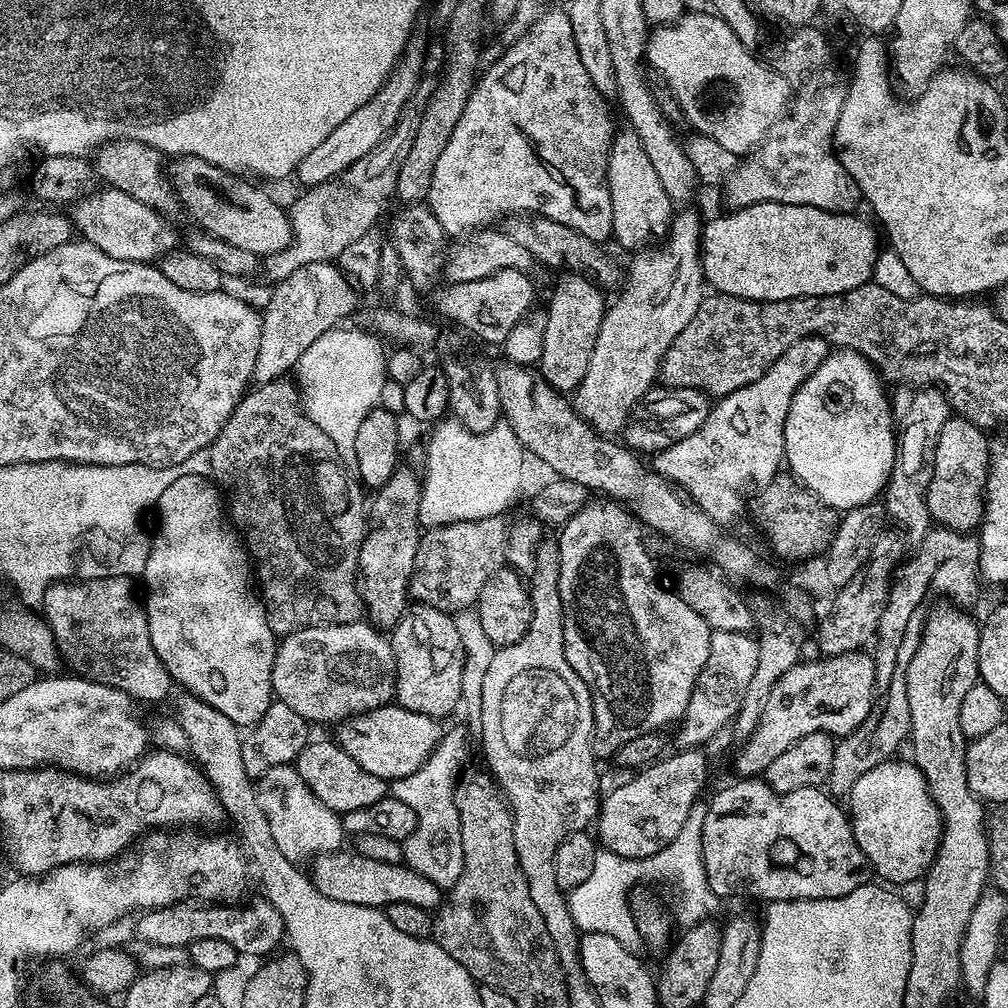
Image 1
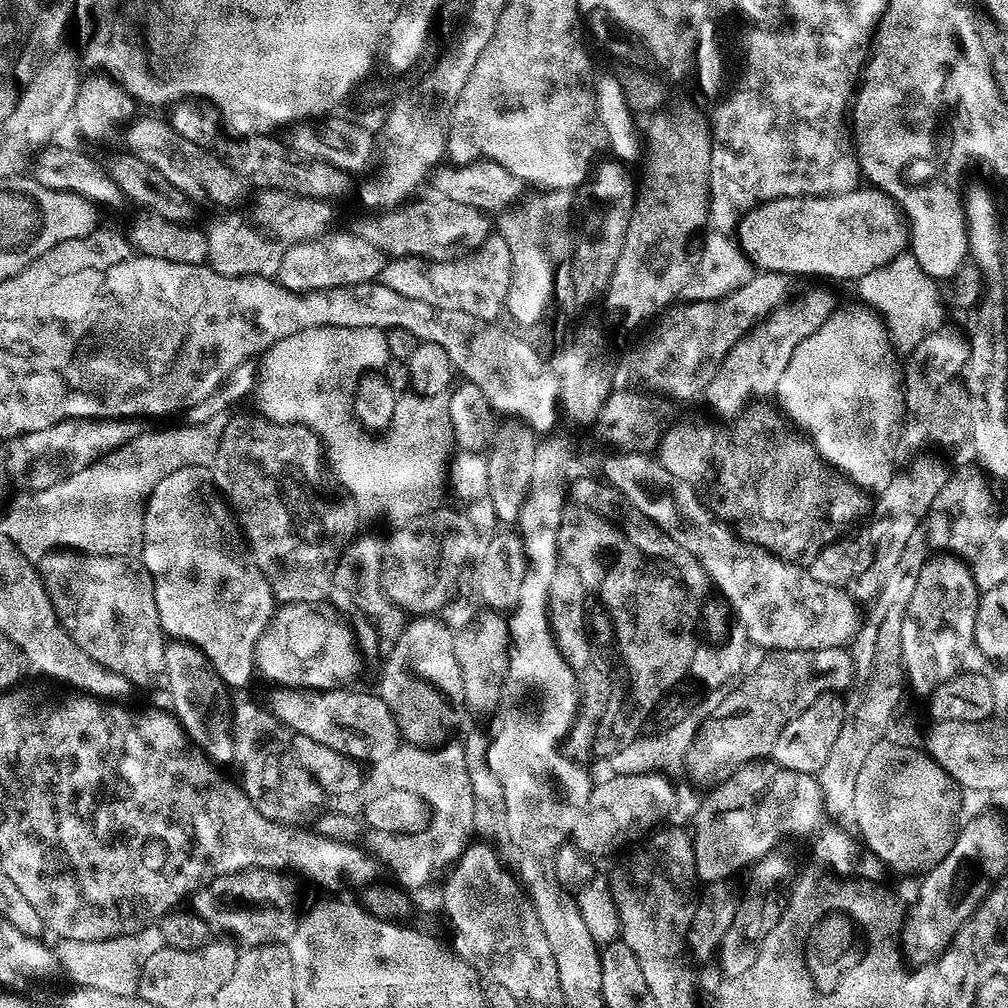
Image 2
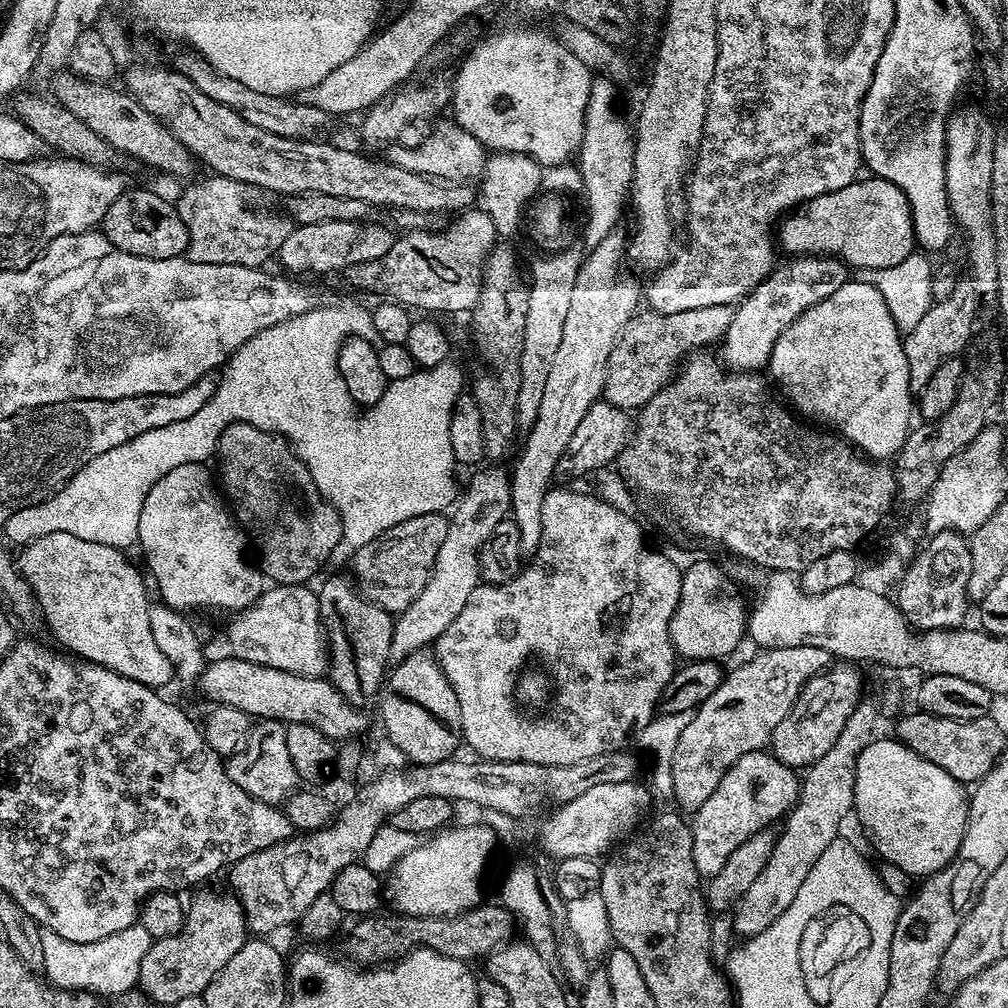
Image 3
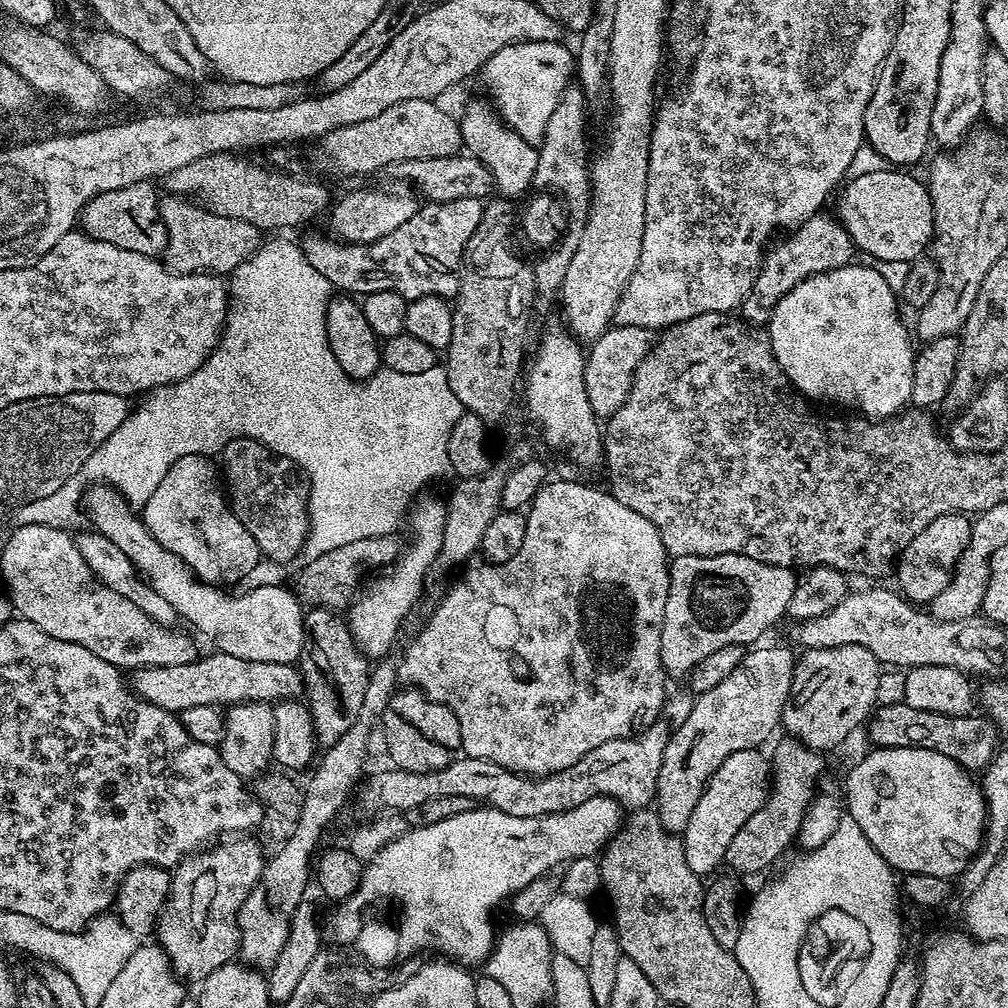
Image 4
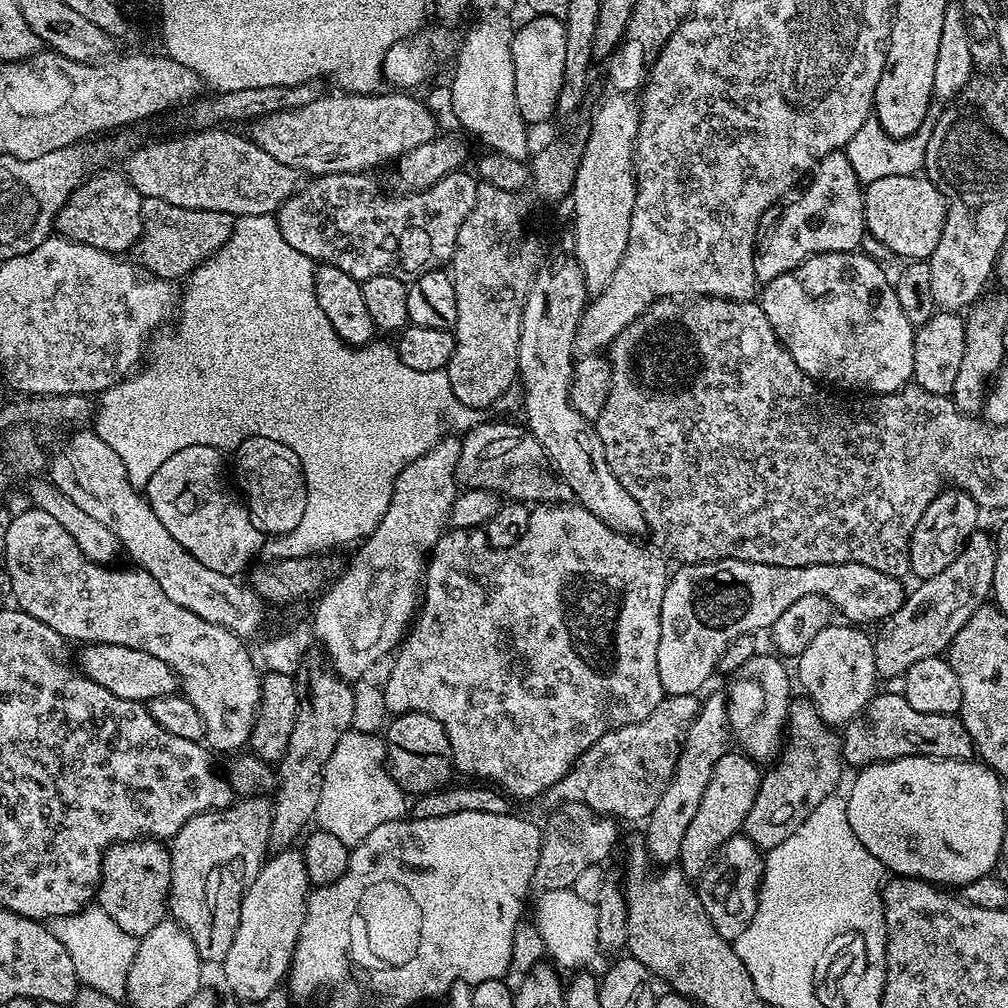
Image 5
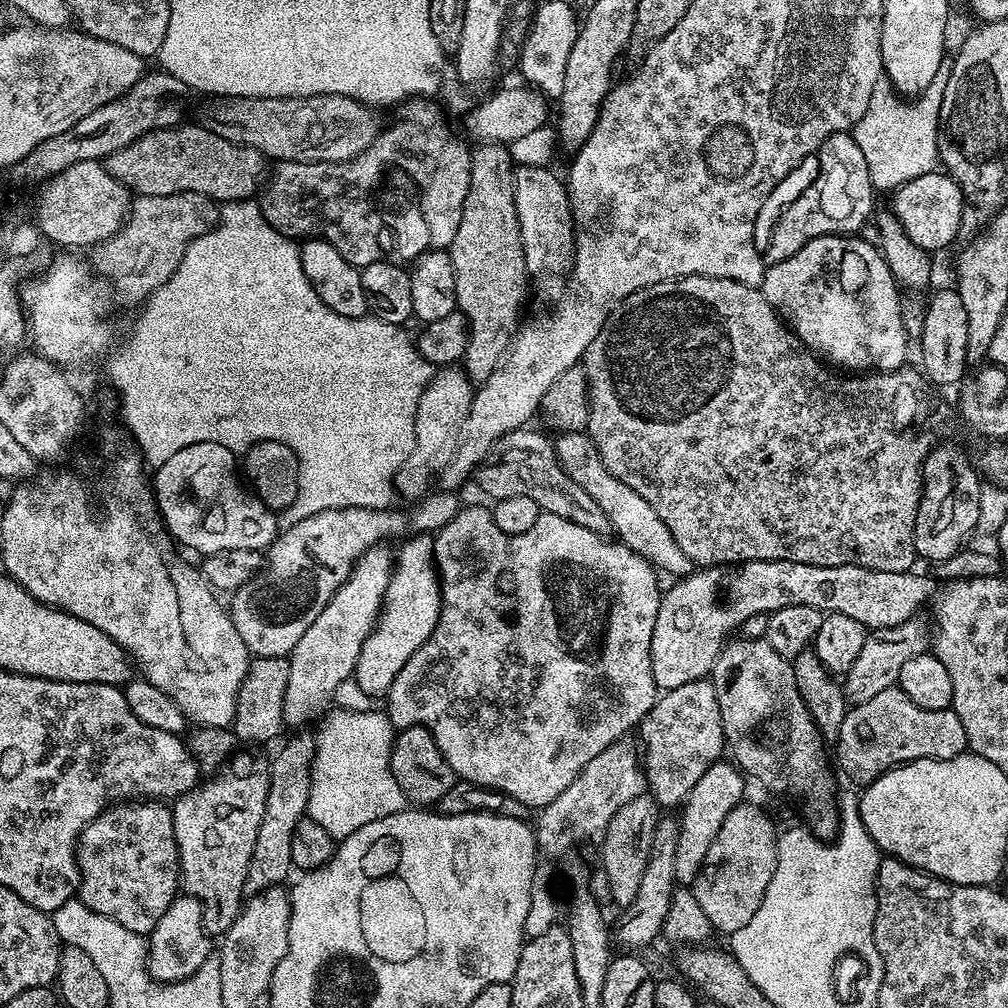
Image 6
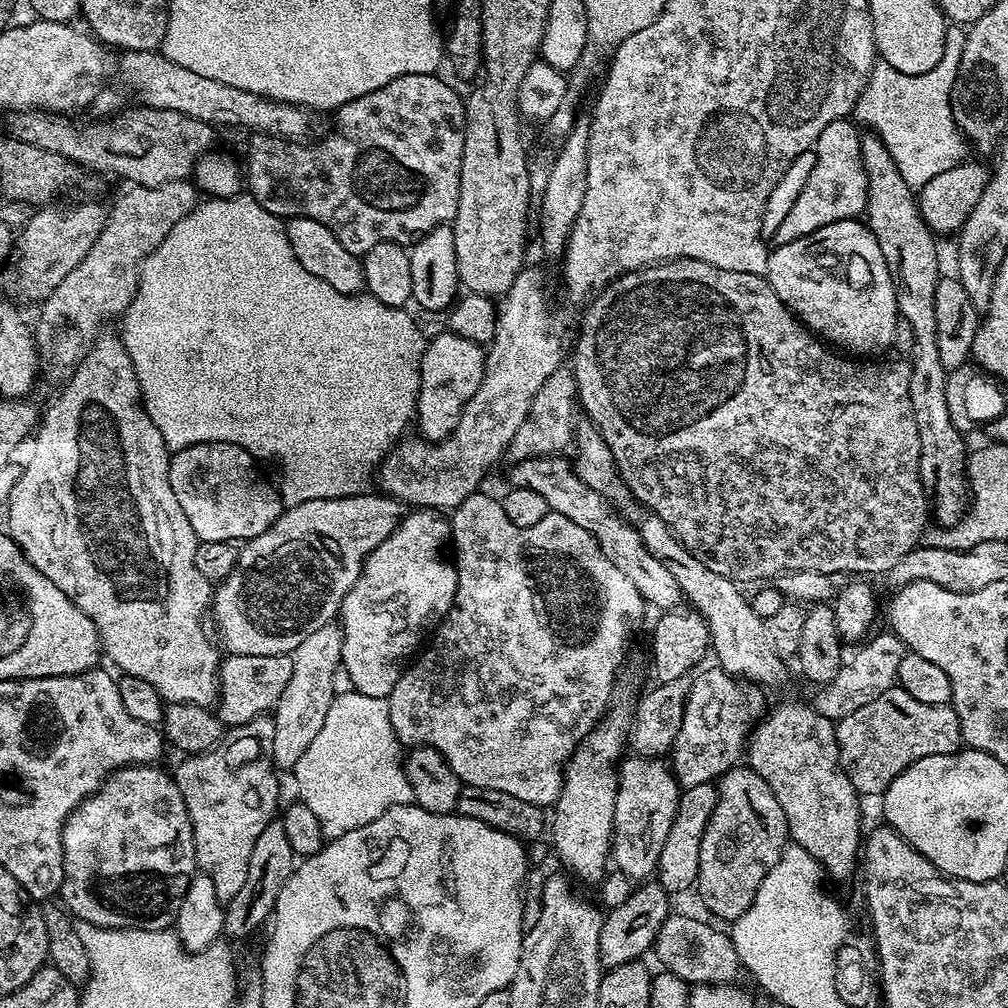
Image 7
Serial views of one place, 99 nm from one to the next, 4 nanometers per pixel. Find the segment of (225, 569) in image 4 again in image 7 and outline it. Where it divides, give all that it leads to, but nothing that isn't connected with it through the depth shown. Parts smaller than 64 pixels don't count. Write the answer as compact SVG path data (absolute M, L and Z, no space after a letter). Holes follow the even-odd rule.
M206 442L194 444L175 453L168 462L168 477L174 490L174 498L178 498L178 506L182 506L182 514L194 526L194 534L200 542L247 542L258 534L262 534L277 520L282 511L282 496L272 489L268 480L260 477L256 469L257 457L251 456L242 446L234 446L226 442Z

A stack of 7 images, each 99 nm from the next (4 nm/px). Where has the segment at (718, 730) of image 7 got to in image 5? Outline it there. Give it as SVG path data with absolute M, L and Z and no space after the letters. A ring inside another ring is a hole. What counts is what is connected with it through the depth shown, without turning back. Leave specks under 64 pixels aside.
M665 695L663 702L654 706L654 711L647 718L642 718L642 722L616 728L598 738L598 742L594 742L590 750L586 750L577 758L576 764L561 780L554 782L554 786L544 791L542 803L548 810L559 808L567 802L582 803L601 817L621 816L624 820L647 821L654 806L658 806L658 798L662 798L662 790L666 790L666 786L672 781L672 775L676 773L676 765L682 755L682 741L688 727L695 720L697 711L696 696Z

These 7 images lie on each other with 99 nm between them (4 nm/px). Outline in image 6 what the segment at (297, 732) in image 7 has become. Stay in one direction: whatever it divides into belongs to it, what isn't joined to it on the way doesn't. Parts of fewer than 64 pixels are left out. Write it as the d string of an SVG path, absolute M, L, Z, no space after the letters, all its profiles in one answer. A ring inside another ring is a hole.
M377 546L366 550L358 558L358 562L350 570L346 582L326 602L326 610L314 618L310 630L298 638L298 646L290 653L290 678L286 682L286 698L284 699L284 723L289 729L300 730L305 727L307 720L312 720L324 707L333 703L333 696L338 686L347 679L354 676L358 654L362 650L362 642L371 634L376 626L376 619L380 616L380 608L384 604L386 586L392 577L392 566L394 563L393 549L384 548L388 546Z

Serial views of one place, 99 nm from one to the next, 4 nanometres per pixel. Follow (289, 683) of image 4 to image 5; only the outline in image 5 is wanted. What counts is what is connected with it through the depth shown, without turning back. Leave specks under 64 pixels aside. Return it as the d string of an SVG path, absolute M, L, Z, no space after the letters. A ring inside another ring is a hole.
M86 644L79 650L81 651L79 671L94 682L98 682L98 686L106 686L110 694L118 694L118 698L147 702L154 698L173 695L177 691L178 681L174 669L166 666L162 658L154 658L154 654L146 654L146 650L134 650L134 646L114 646L113 644Z

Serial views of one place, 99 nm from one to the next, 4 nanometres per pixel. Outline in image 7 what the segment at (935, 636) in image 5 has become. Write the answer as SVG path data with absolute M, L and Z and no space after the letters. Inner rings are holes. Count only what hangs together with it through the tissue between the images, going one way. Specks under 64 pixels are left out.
M884 630L881 636L876 636L873 640L865 639L857 648L860 649L849 660L847 657L841 663L835 678L817 691L820 693L814 700L818 714L833 722L839 722L842 718L846 718L846 714L854 714L854 710L874 702L878 694L886 694L886 690L890 690L896 684L898 662L902 662L906 651L904 643L891 630Z

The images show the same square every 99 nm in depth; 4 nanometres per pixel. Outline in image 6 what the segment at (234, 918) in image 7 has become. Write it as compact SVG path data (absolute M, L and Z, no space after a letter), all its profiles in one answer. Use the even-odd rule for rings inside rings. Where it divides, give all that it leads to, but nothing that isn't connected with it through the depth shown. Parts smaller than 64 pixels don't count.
M300 730L281 746L276 757L271 757L266 814L262 814L262 826L258 826L258 842L254 842L254 854L250 854L250 870L246 870L244 883L245 897L257 895L266 888L283 885L288 872L293 871L290 842L294 842L294 826L305 819L308 811L315 753L315 735L311 731L308 733L308 730Z

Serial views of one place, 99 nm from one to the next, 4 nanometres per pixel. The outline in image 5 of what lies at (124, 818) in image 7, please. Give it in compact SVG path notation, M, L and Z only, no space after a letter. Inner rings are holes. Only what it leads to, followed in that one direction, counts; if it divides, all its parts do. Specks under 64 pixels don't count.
M155 838L121 840L104 851L95 903L106 910L126 934L139 938L150 934L154 926L166 919L171 885L170 851L161 841Z

